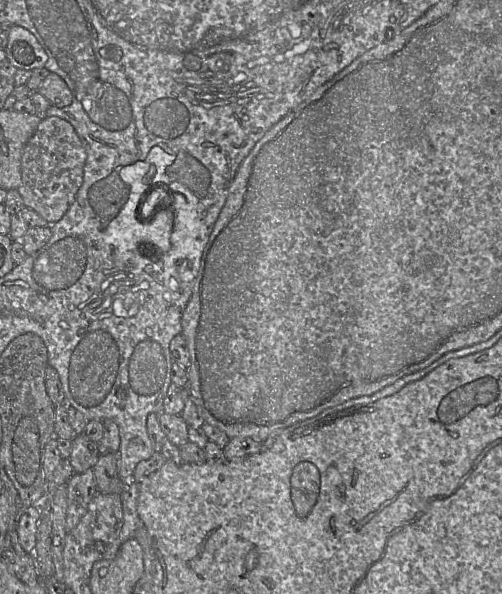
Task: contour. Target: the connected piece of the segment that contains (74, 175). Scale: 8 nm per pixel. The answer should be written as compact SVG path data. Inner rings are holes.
M56 116L43 118L21 156L22 182L17 190L25 206L38 213L48 224L62 219L83 183L86 159L85 148L70 123Z

